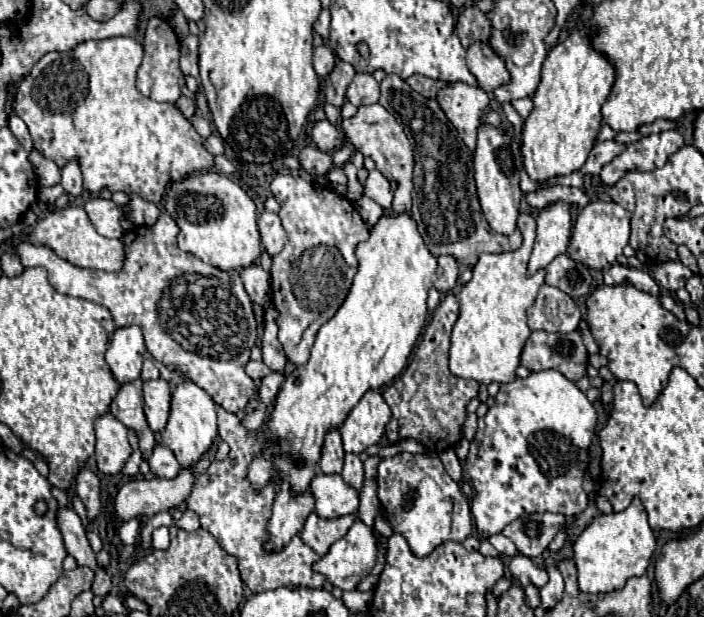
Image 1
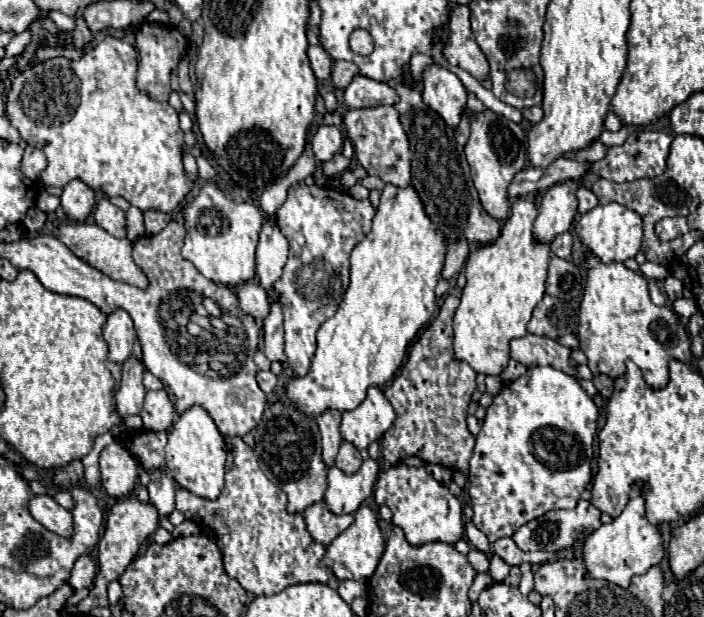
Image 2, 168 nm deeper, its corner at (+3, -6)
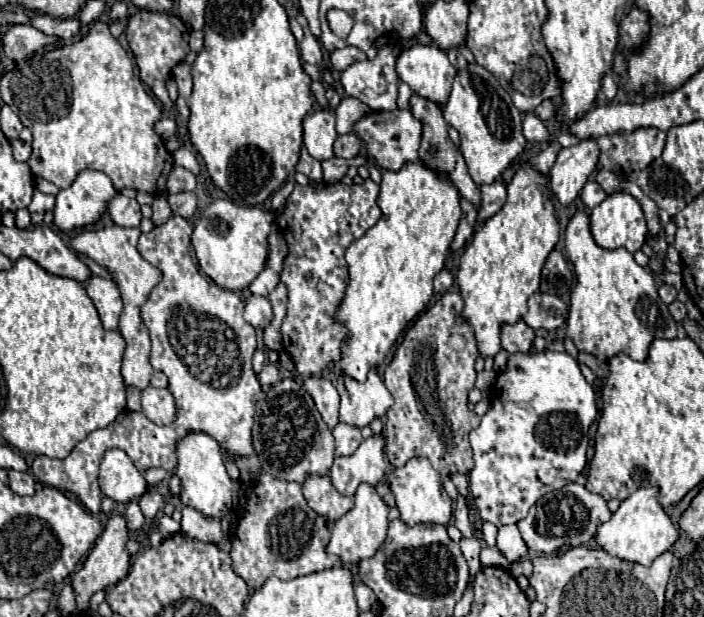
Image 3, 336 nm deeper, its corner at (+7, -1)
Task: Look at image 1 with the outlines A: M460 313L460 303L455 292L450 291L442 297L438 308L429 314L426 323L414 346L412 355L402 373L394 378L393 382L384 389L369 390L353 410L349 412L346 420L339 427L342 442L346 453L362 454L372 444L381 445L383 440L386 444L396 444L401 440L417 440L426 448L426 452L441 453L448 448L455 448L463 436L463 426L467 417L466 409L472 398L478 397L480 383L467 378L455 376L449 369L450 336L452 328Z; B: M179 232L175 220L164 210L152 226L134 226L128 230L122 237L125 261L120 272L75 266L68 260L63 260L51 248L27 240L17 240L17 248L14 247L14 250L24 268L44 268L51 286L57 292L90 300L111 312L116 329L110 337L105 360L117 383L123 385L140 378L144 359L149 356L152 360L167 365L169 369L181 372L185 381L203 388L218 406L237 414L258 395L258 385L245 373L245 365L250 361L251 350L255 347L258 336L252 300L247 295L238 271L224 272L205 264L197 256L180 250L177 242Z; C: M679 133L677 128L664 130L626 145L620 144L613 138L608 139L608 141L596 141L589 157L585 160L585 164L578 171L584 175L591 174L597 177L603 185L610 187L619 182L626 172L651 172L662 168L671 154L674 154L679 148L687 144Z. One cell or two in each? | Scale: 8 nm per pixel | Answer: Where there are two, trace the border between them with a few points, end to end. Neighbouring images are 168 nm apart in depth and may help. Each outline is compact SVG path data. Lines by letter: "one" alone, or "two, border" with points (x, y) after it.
A: two, border (381, 390), (381, 395), (391, 410), (391, 418), (384, 427), (384, 439)
B: two, border (116, 327), (135, 323), (141, 330), (147, 355)
C: two, border (626, 145), (600, 170), (597, 176)

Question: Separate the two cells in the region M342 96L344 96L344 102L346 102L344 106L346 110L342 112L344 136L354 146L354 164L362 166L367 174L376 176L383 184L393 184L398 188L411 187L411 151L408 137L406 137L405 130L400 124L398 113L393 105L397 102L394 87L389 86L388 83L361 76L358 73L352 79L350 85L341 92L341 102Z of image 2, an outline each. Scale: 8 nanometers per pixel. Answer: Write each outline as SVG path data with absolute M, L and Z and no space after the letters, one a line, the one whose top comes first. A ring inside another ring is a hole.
M359 73L352 79L350 85L341 92L341 102L342 96L344 96L344 102L346 109L364 109L364 108L375 108L376 106L392 106L397 102L397 94L394 91L394 87L389 86L388 83L378 82L377 80L372 80L372 78L367 78L361 76Z
M394 105L346 109L342 116L344 136L354 146L354 164L362 166L367 174L376 176L383 184L393 184L398 188L411 187L410 146Z

